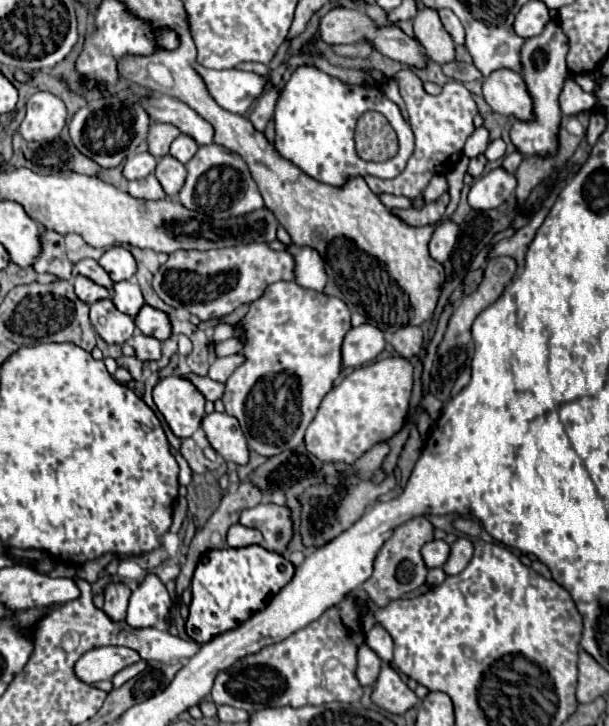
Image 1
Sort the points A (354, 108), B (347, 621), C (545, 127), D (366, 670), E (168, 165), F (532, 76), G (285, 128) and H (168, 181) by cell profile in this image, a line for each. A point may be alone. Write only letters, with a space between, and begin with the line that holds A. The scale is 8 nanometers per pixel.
A G
B
C F
D
E H

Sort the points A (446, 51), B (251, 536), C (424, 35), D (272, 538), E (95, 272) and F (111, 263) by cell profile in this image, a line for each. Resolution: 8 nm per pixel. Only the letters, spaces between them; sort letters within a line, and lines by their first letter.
A C
B
D
E
F

